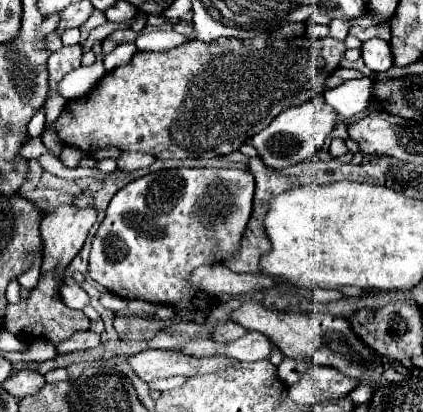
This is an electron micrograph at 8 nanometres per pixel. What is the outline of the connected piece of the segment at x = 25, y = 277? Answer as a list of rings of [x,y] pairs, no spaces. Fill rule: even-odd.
[[[41,255],[35,259],[35,265],[33,265],[27,273],[23,273],[23,275],[17,279],[17,281],[19,281],[19,287],[21,287],[23,291],[31,291],[31,289],[37,285],[39,269],[41,269]]]

